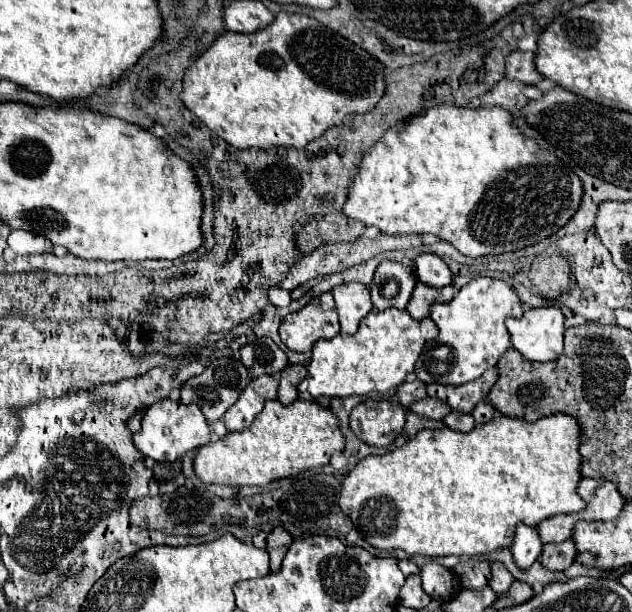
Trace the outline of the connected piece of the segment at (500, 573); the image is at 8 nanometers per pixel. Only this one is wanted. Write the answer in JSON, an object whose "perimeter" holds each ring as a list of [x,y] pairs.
{"perimeter":[[[501,561],[491,563],[491,571],[493,571],[493,579],[489,581],[491,589],[493,589],[497,595],[507,593],[507,591],[509,591],[509,585],[515,581],[515,577],[505,569],[505,565],[501,565]]]}

